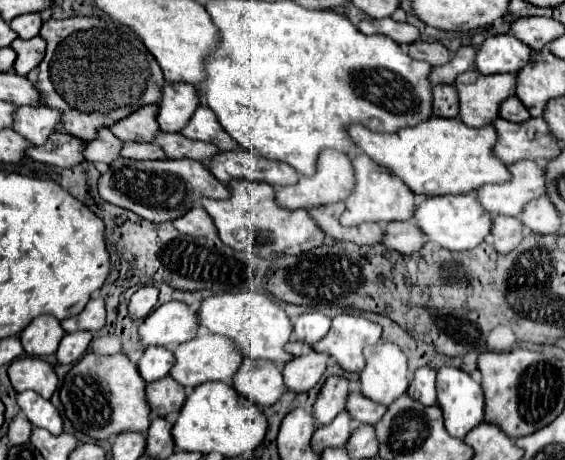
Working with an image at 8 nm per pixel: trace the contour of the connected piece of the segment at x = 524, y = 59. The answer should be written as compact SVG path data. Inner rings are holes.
M498 34L486 38L486 42L478 48L474 68L482 74L516 74L522 66L530 62L530 46L518 40L512 34Z

